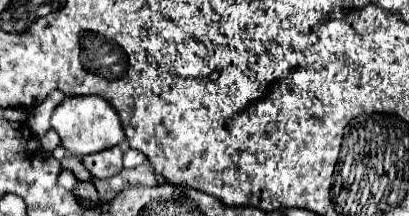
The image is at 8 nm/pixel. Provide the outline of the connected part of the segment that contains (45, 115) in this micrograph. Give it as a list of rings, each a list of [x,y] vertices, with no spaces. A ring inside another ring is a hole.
[[[56,89],[56,91],[52,91],[38,107],[32,109],[32,113],[30,113],[30,117],[28,117],[28,125],[30,125],[30,129],[32,129],[32,133],[34,133],[36,137],[44,137],[44,135],[46,135],[46,131],[50,129],[50,115],[52,115],[54,107],[56,107],[62,99],[64,99],[64,93]]]

